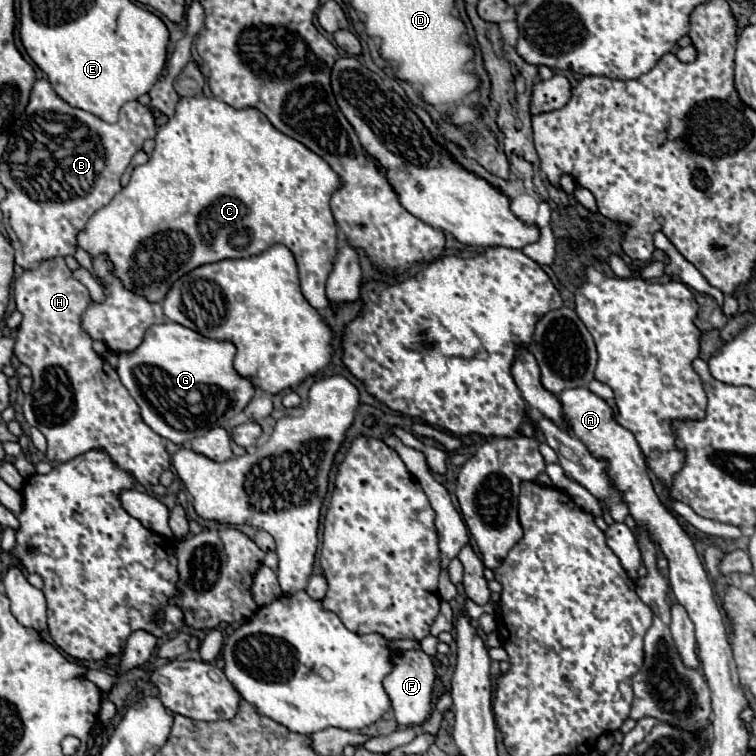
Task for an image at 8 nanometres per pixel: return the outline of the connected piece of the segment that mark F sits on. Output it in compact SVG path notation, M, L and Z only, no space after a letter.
M400 650L392 656L392 672L384 678L384 690L390 696L394 716L400 724L422 724L432 710L432 686L436 680L432 660L422 650Z

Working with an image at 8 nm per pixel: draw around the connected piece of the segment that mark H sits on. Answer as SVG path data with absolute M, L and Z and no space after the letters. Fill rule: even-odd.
M58 256L44 260L36 270L24 270L24 274L14 280L14 300L16 310L24 316L16 332L14 354L20 360L20 364L26 364L32 370L34 380L32 392L26 396L22 410L26 422L46 436L46 458L50 462L60 464L74 460L74 456L82 456L90 450L102 450L118 468L130 472L138 484L158 484L160 474L172 468L170 454L166 452L162 438L142 422L136 400L130 396L130 392L126 392L124 384L116 376L116 370L96 354L96 350L92 348L90 334L82 328L82 312L86 312L86 308L90 306L88 288L74 278L64 258Z

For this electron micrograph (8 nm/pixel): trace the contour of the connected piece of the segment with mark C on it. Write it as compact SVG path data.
M180 98L178 106L176 106L176 114L168 120L168 124L164 124L158 134L156 134L156 148L150 154L150 160L142 166L136 166L132 172L132 178L128 182L126 188L122 188L108 206L104 206L102 210L98 210L86 224L86 228L82 232L78 232L78 248L86 250L92 258L94 256L106 256L112 262L112 270L114 276L118 276L122 280L124 288L130 288L130 292L138 292L138 296L146 296L146 300L150 302L162 302L166 298L166 292L170 290L170 284L174 284L174 280L182 278L186 272L192 272L194 268L202 266L202 264L214 264L218 260L236 260L236 258L250 258L250 256L258 256L264 250L268 250L274 244L284 244L296 258L298 264L298 274L300 274L300 288L304 298L316 308L316 310L324 310L330 306L326 294L324 294L324 286L326 286L326 278L332 270L334 264L334 256L336 256L336 222L332 216L332 210L328 206L332 192L340 186L338 174L328 166L326 160L322 160L318 154L314 154L312 150L308 150L304 144L300 144L298 140L278 132L268 118L256 110L256 108L242 108L236 110L232 106L228 106L226 102L218 100L218 98Z

